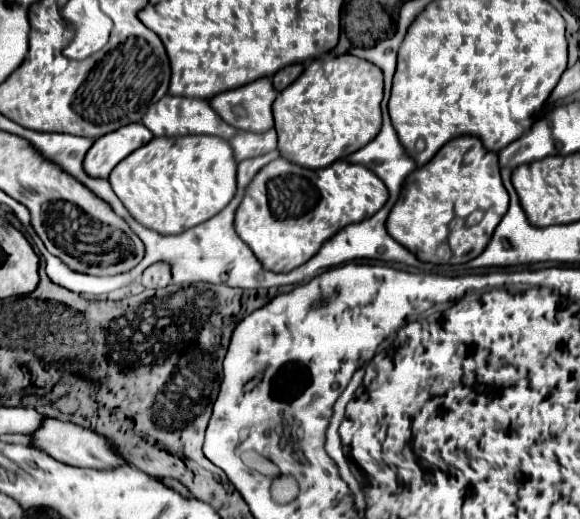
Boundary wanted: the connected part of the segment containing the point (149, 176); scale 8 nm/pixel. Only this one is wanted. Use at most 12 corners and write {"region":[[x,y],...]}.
{"region":[[155,137],[109,183],[131,217],[177,235],[227,207],[221,137]]}

